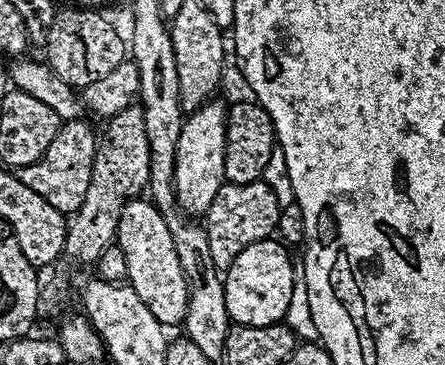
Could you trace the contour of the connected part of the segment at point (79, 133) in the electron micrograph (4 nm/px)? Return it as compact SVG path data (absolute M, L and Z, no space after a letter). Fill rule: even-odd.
M82 118L64 122L59 128L57 137L53 137L53 145L45 149L45 153L33 165L25 165L18 168L19 180L33 193L38 193L40 197L45 197L53 209L70 213L77 211L81 201L87 192L87 180L91 178L91 163L95 160L95 149L97 140L91 132L91 127L83 123Z

